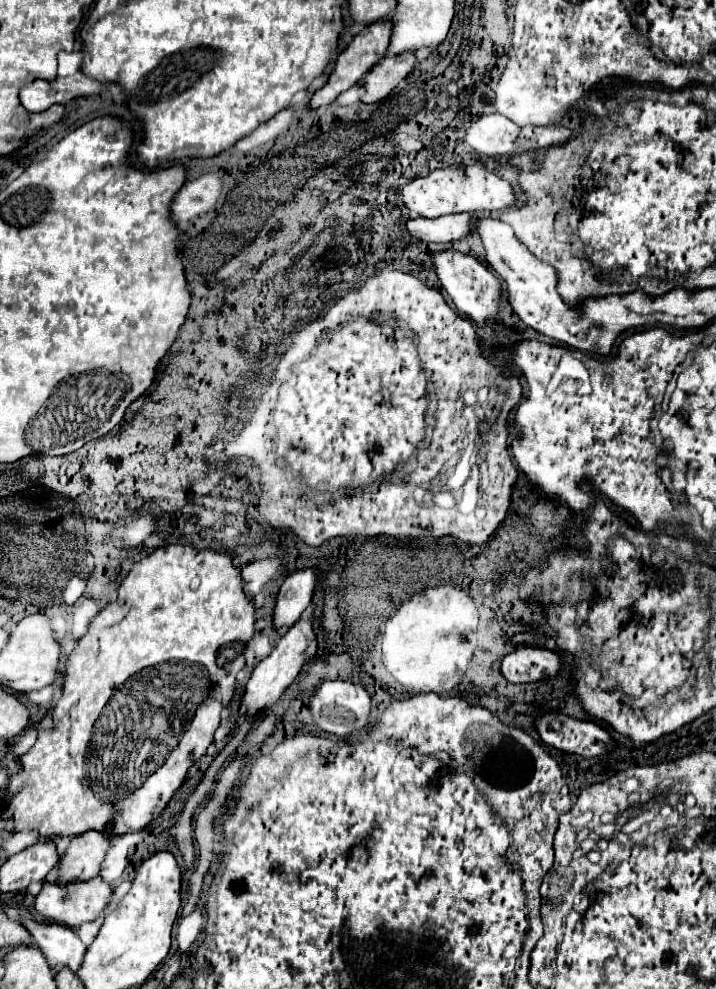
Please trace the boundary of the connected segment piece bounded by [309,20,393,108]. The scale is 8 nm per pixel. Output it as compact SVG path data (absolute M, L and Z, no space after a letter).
M383 20L383 22L373 22L369 24L363 32L359 32L353 42L337 56L337 64L335 64L335 70L331 72L329 76L329 82L315 92L315 96L311 98L311 108L319 108L319 106L327 106L331 104L341 92L349 90L351 86L355 86L387 52L389 48L389 38L391 38L391 32L393 32L393 22L391 20Z

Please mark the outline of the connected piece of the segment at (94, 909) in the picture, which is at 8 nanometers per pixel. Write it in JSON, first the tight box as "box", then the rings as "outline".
{"box":[35,876,113,928],"outline":[[[101,876],[91,878],[91,880],[73,880],[69,884],[57,884],[57,880],[45,880],[41,892],[35,898],[35,910],[45,920],[53,920],[57,924],[65,924],[69,928],[75,928],[83,922],[97,920],[105,912],[105,908],[109,906],[111,892],[113,892],[111,884],[107,884]]]}

